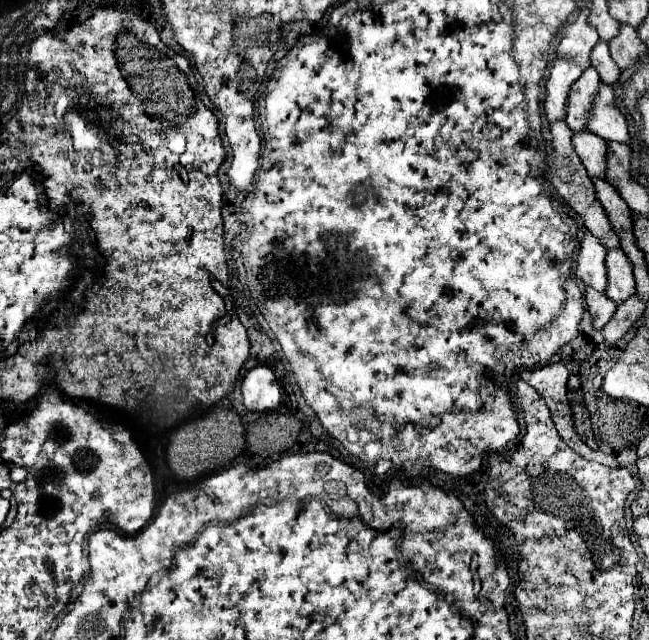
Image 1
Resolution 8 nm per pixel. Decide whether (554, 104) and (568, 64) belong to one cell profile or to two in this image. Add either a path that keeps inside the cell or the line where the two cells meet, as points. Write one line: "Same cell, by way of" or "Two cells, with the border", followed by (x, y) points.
Same cell, by way of (557, 84)

